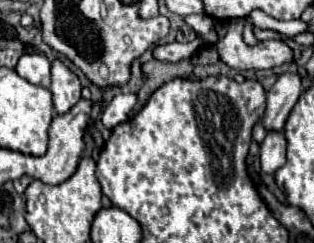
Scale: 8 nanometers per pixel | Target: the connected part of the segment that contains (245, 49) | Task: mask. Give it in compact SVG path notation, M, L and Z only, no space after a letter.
M232 18L228 34L218 40L216 48L220 52L220 60L236 70L272 70L282 64L294 62L294 50L284 40L266 40L250 47L242 40L246 18Z

